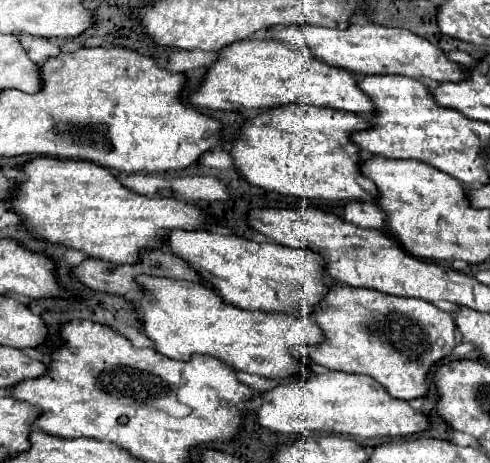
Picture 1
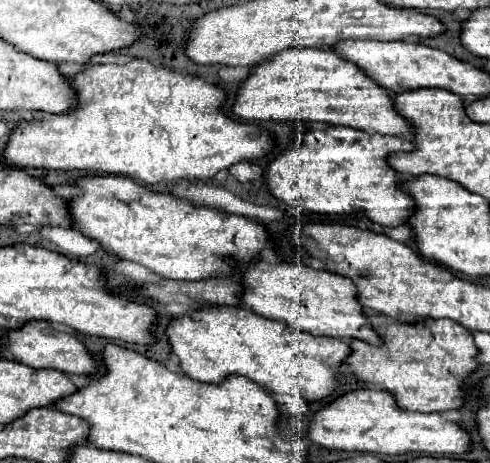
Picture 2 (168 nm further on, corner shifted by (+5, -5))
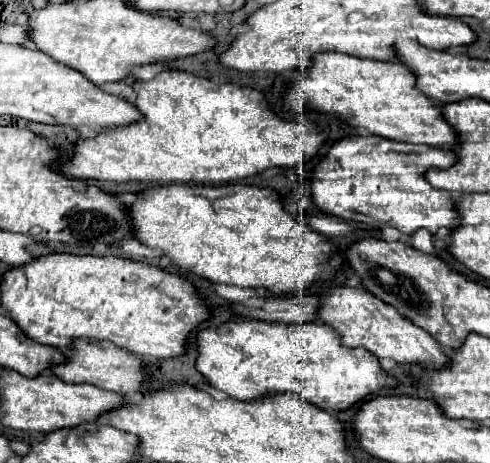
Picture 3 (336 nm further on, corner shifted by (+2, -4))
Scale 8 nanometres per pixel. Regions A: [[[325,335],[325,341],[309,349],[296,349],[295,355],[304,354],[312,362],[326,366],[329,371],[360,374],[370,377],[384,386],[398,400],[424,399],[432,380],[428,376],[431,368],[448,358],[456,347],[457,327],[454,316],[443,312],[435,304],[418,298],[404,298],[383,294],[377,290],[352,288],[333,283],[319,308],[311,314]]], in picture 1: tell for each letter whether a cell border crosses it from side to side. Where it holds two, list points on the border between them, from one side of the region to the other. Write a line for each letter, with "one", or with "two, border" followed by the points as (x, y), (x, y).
A: one

